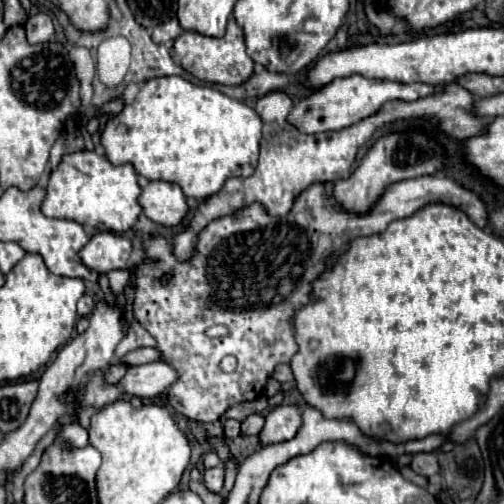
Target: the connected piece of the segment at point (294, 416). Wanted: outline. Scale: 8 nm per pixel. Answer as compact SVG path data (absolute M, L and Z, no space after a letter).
M279 405L265 417L265 427L259 433L263 445L293 439L301 427L301 411L295 405Z

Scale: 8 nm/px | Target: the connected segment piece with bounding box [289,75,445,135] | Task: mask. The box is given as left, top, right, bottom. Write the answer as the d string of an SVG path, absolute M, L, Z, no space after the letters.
M363 75L339 77L339 79L333 79L331 83L323 85L321 89L313 91L311 95L303 97L289 113L289 121L301 133L309 133L309 135L325 133L325 131L341 131L345 127L359 123L361 119L369 117L371 113L379 111L379 107L387 101L393 101L393 99L417 101L421 97L429 97L429 95L441 93L441 91L445 91L445 85L427 85L427 83L403 85L403 83L395 83L395 81L371 81Z

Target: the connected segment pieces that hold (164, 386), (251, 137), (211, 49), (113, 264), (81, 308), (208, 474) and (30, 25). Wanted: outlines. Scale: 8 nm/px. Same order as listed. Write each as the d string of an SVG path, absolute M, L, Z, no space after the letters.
M151 361L145 365L131 367L127 377L123 377L123 385L119 385L125 393L137 395L141 399L155 399L163 395L175 381L179 379L179 371L173 369L165 361Z
M153 77L143 83L135 101L127 105L117 117L111 117L101 133L101 145L107 159L113 165L133 165L135 173L157 181L177 183L185 197L197 201L207 199L219 193L227 179L231 177L249 177L259 159L259 141L261 141L261 117L253 107L231 99L211 87L193 85L181 77Z
M233 17L229 19L227 33L221 39L207 37L207 35L195 33L195 31L183 31L175 39L173 55L175 55L175 61L187 73L197 77L199 81L221 83L221 85L241 85L241 83L245 83L253 75L253 59L245 51L243 31L241 31L241 27L237 25L237 21Z
M103 231L91 237L91 241L79 251L79 257L89 269L109 273L113 269L129 267L131 251L133 243L127 237L113 231Z
M83 295L83 297L79 299L79 303L77 303L77 313L79 313L79 317L87 317L87 315L91 315L93 307L95 307L95 301L93 301L93 297L89 297L89 295Z
M223 465L213 467L213 469L205 469L205 473L203 473L203 479L205 479L207 489L215 489L215 493L221 491L223 477L225 477L225 467Z
M37 13L37 15L29 17L23 27L25 27L25 31L27 31L27 41L29 41L31 45L45 43L45 41L55 33L51 19L49 19L47 15L43 15L43 13Z

